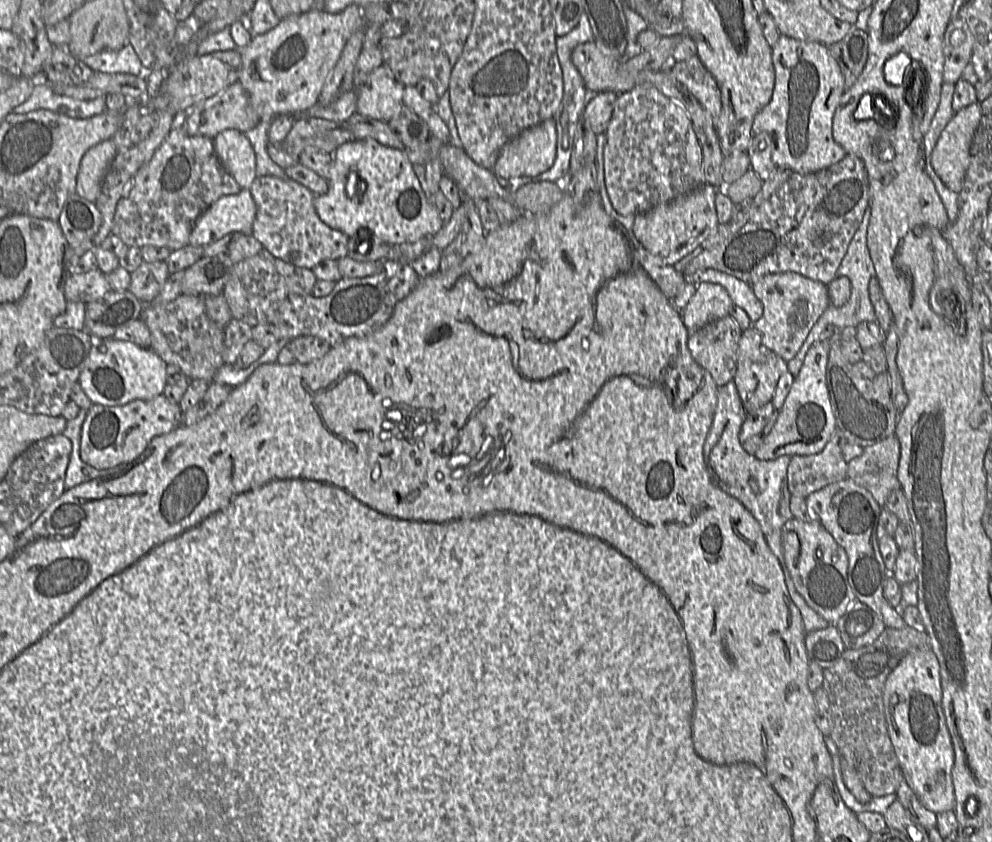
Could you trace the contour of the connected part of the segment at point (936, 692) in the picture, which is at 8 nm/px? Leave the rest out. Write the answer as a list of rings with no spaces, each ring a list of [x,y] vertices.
[[[931,648],[910,651],[886,679],[884,714],[904,780],[922,805],[936,814],[953,811],[955,807],[952,781],[954,749],[941,702],[940,669],[935,654]]]

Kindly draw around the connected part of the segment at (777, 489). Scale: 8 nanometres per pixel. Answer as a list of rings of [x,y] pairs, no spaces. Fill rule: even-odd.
[[[733,380],[718,387],[717,406],[704,444],[706,463],[715,484],[727,494],[739,500],[758,521],[769,548],[780,560],[789,595],[801,613],[805,631],[808,633],[824,629],[830,623],[807,605],[804,598],[796,591],[784,564],[782,530],[785,523],[793,518],[790,510],[791,493],[787,484],[787,469],[791,456],[784,455],[775,460],[759,460],[754,455],[748,454],[739,440],[739,434],[746,415],[747,413]]]

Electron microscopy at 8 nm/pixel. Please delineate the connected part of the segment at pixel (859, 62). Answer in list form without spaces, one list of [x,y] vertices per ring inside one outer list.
[[[852,27],[839,42],[827,45],[844,76],[845,89],[855,83],[868,58],[869,36],[866,30]]]

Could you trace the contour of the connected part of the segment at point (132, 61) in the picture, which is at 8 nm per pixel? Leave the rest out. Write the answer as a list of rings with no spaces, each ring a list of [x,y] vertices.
[[[129,44],[119,50],[104,50],[81,60],[93,72],[142,75],[145,70],[134,48]]]

